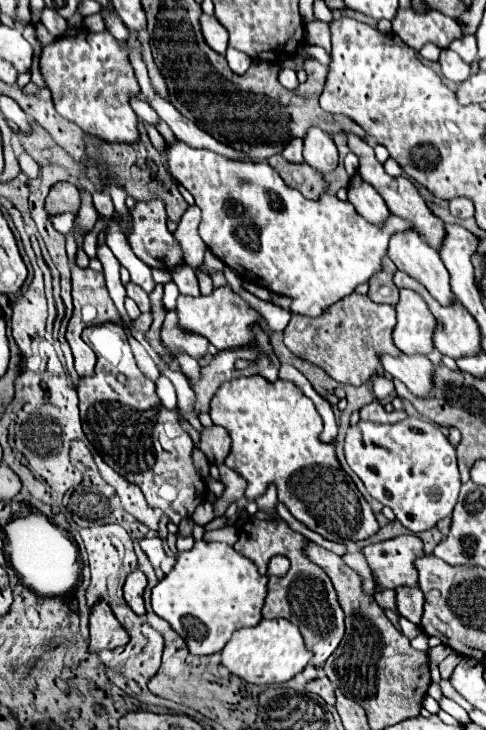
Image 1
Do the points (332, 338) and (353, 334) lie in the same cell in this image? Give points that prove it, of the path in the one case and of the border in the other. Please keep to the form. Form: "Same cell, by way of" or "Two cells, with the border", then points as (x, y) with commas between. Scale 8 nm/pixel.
Same cell, by way of (342, 331)

